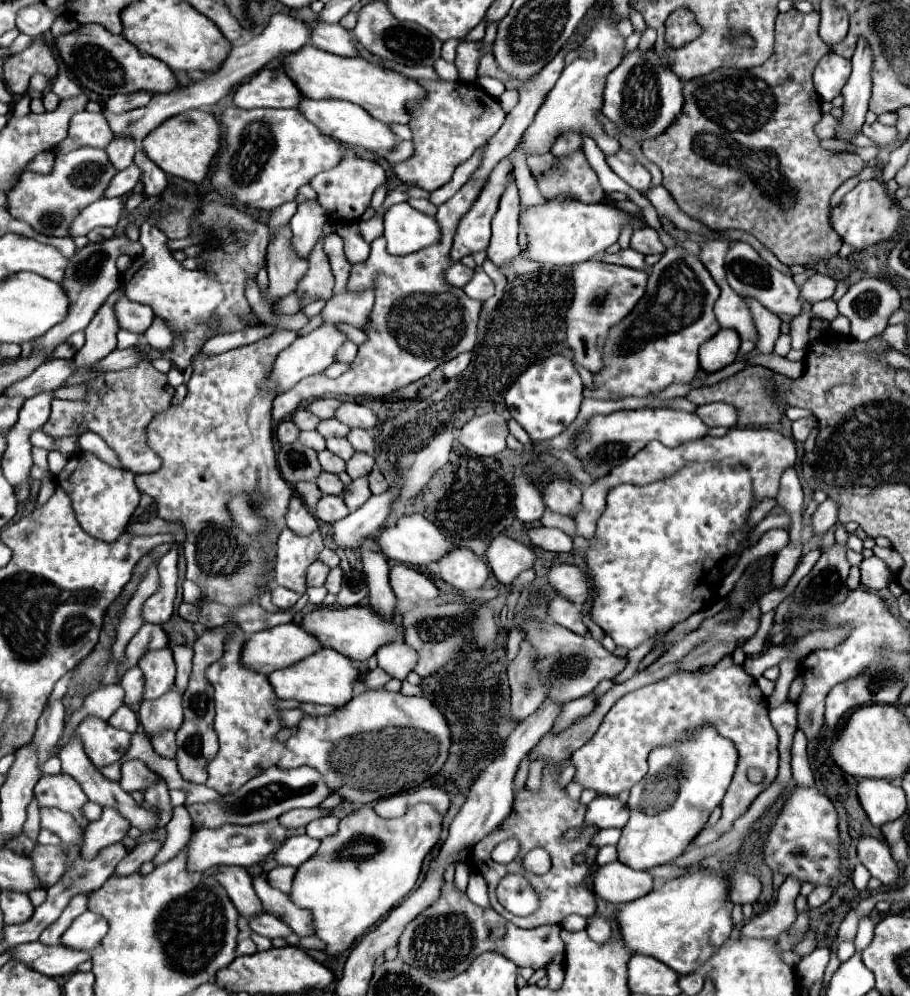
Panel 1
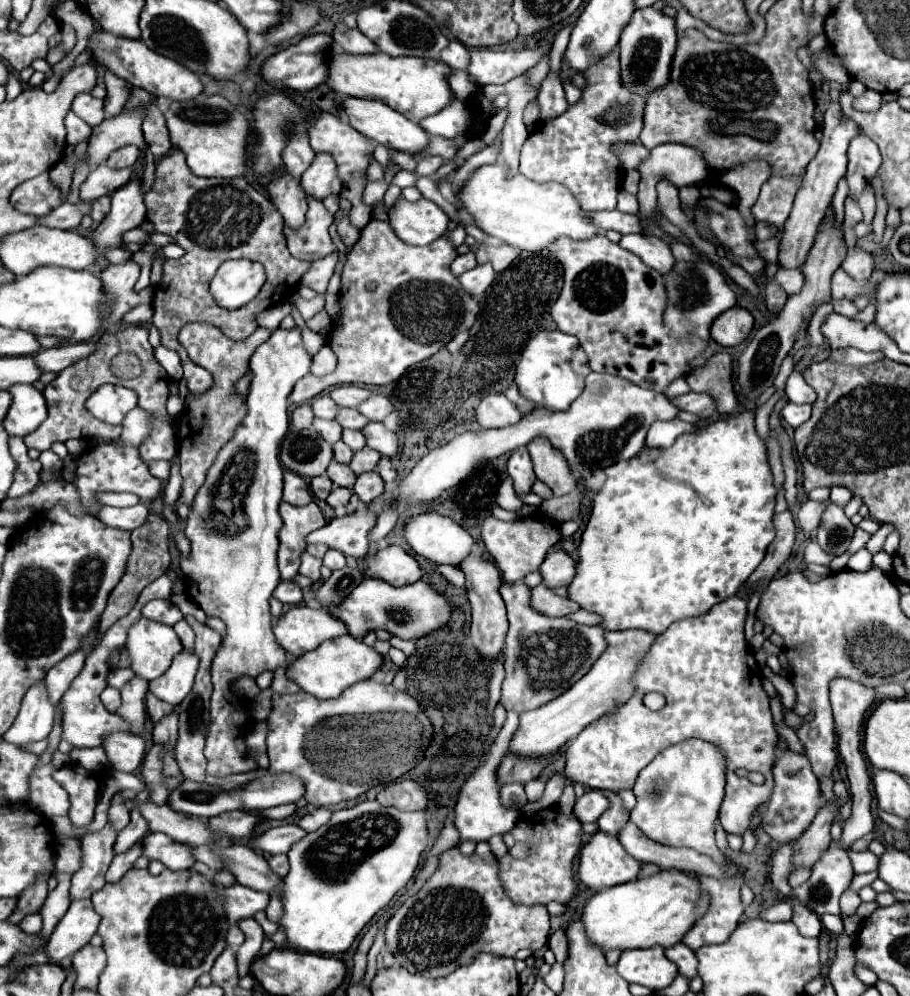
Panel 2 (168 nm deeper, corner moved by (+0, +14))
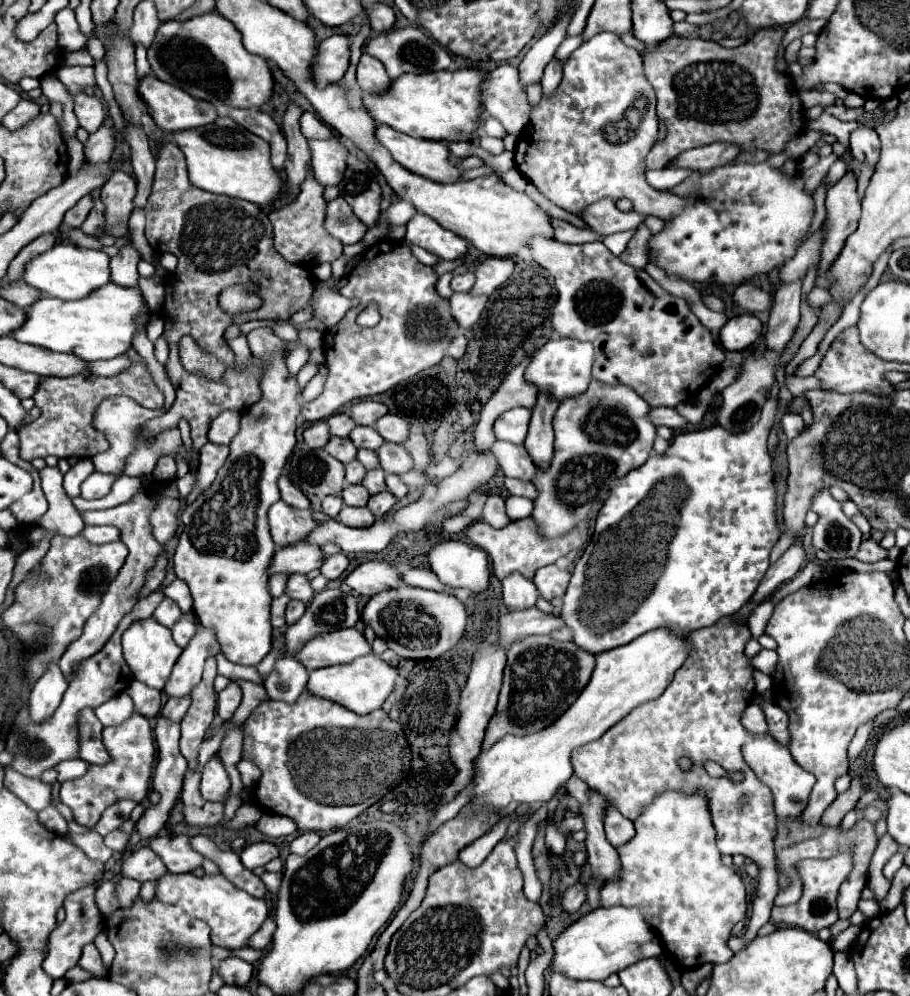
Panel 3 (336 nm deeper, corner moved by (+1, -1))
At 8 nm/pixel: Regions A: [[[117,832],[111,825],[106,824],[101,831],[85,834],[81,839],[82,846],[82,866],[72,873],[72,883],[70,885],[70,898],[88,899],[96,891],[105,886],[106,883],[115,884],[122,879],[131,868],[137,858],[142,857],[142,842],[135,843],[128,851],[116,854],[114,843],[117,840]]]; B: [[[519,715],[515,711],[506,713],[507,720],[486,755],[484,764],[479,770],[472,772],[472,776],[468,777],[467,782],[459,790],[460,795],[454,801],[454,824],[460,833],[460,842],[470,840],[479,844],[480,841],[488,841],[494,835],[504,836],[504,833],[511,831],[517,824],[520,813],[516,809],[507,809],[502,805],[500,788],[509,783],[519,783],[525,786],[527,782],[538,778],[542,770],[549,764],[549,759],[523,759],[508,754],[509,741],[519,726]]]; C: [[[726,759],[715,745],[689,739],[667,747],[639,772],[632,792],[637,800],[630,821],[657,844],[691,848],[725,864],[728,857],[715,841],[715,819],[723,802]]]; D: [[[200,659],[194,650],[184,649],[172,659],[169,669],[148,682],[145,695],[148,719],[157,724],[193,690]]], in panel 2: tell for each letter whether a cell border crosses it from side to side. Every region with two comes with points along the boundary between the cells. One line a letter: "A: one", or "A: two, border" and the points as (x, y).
A: two, border (115, 853), (104, 875), (106, 882)
B: two, border (507, 754), (498, 762), (495, 769), (495, 777), (499, 788)
C: one
D: two, border (148, 689), (160, 700), (164, 700), (173, 706)

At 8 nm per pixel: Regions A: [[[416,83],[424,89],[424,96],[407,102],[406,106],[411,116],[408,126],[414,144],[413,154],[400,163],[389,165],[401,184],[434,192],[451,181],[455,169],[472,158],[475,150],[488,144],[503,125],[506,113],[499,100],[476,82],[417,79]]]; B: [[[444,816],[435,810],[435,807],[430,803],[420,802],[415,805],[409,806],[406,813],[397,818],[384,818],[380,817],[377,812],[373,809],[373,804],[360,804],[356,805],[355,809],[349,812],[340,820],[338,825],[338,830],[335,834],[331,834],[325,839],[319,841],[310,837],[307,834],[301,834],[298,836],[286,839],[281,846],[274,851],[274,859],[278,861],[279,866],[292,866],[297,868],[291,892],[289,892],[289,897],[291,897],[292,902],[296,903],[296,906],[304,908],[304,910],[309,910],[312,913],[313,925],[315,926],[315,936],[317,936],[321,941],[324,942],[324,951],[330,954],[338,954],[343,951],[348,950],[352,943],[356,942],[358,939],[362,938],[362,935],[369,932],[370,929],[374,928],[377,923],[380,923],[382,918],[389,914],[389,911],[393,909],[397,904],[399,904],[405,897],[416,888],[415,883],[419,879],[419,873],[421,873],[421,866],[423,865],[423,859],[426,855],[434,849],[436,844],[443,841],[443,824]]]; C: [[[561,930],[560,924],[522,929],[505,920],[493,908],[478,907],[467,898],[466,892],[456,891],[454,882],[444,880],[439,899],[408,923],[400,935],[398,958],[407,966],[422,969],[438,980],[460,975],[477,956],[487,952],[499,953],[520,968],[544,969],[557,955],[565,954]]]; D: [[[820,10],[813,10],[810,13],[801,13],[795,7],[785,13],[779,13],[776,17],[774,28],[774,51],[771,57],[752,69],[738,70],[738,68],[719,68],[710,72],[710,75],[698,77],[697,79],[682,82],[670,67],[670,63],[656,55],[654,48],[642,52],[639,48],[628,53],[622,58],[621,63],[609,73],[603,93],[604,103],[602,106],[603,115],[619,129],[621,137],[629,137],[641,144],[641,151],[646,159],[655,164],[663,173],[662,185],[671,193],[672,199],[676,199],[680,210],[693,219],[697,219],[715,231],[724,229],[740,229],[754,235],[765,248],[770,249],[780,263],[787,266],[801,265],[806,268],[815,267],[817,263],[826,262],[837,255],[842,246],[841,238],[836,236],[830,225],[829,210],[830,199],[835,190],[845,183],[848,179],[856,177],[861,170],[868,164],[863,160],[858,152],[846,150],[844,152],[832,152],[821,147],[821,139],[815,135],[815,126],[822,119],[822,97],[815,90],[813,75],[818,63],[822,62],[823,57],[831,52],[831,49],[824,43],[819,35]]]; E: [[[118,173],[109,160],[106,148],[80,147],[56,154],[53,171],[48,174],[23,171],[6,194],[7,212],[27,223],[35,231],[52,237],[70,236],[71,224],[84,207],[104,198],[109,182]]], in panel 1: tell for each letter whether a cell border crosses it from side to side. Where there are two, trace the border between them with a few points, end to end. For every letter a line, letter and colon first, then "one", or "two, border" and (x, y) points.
A: one
B: two, border (321, 841), (318, 849), (297, 868)
C: one
D: two, border (684, 82), (682, 87), (683, 104), (679, 114), (661, 134), (644, 139), (640, 143)
E: one

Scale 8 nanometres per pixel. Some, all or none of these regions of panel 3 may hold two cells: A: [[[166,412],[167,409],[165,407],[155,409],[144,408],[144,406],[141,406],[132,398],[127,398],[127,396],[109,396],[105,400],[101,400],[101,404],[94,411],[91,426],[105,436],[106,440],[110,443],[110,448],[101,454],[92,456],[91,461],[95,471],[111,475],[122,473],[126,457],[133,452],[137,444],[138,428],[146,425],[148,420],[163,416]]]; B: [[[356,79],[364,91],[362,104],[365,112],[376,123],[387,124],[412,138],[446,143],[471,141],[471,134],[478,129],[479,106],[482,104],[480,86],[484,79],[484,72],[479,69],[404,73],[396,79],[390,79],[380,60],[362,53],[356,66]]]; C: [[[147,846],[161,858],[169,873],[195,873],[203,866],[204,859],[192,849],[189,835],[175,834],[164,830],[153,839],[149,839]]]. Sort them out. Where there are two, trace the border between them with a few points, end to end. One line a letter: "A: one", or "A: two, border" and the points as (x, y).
A: one
B: two, border (391, 79), (383, 91), (379, 93), (364, 93)
C: one

